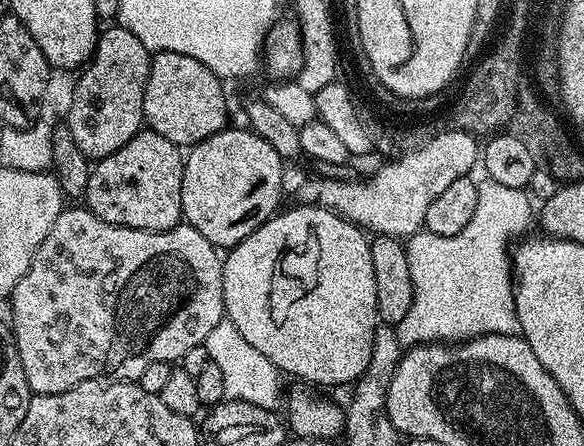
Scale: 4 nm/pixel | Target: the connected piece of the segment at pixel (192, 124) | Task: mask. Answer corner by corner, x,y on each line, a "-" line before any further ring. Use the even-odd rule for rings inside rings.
155,52
150,57
148,82
144,86
144,110
149,131
168,138
179,146
204,142
212,134
227,127
226,92
223,81
204,62
188,58
188,54

